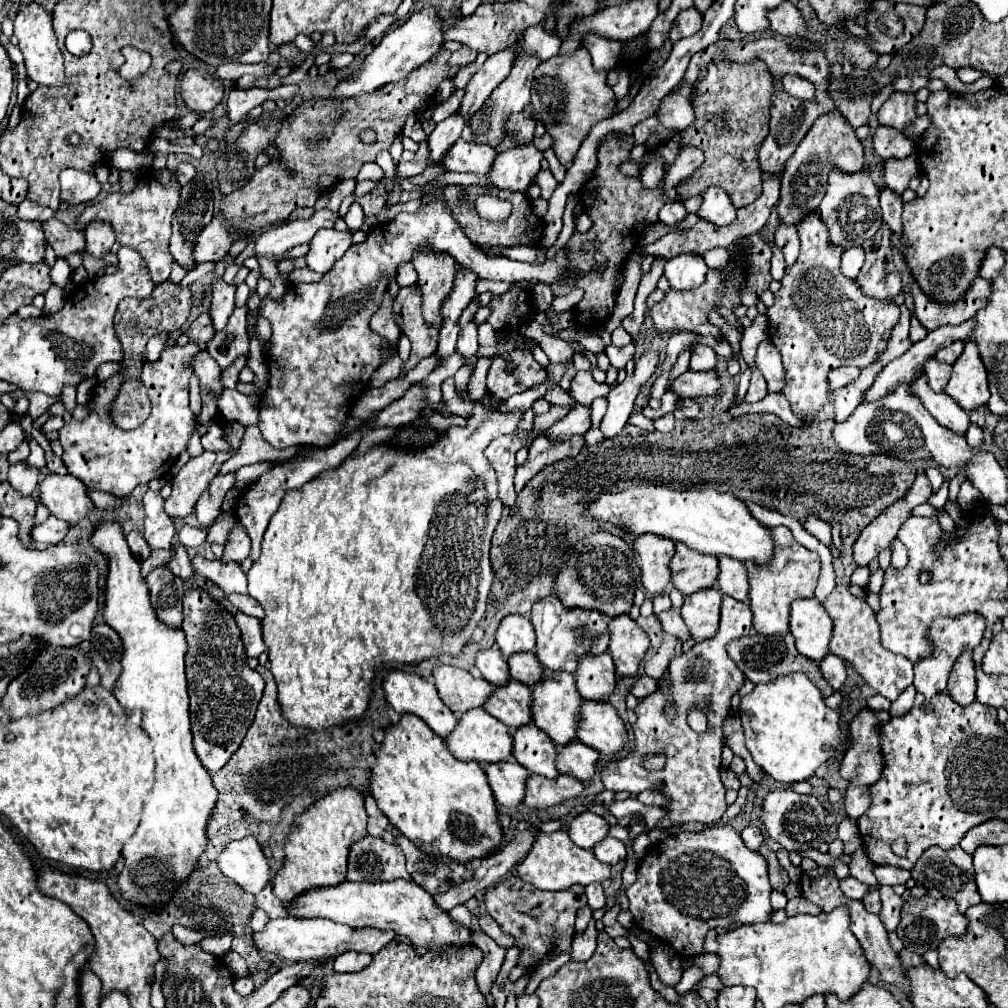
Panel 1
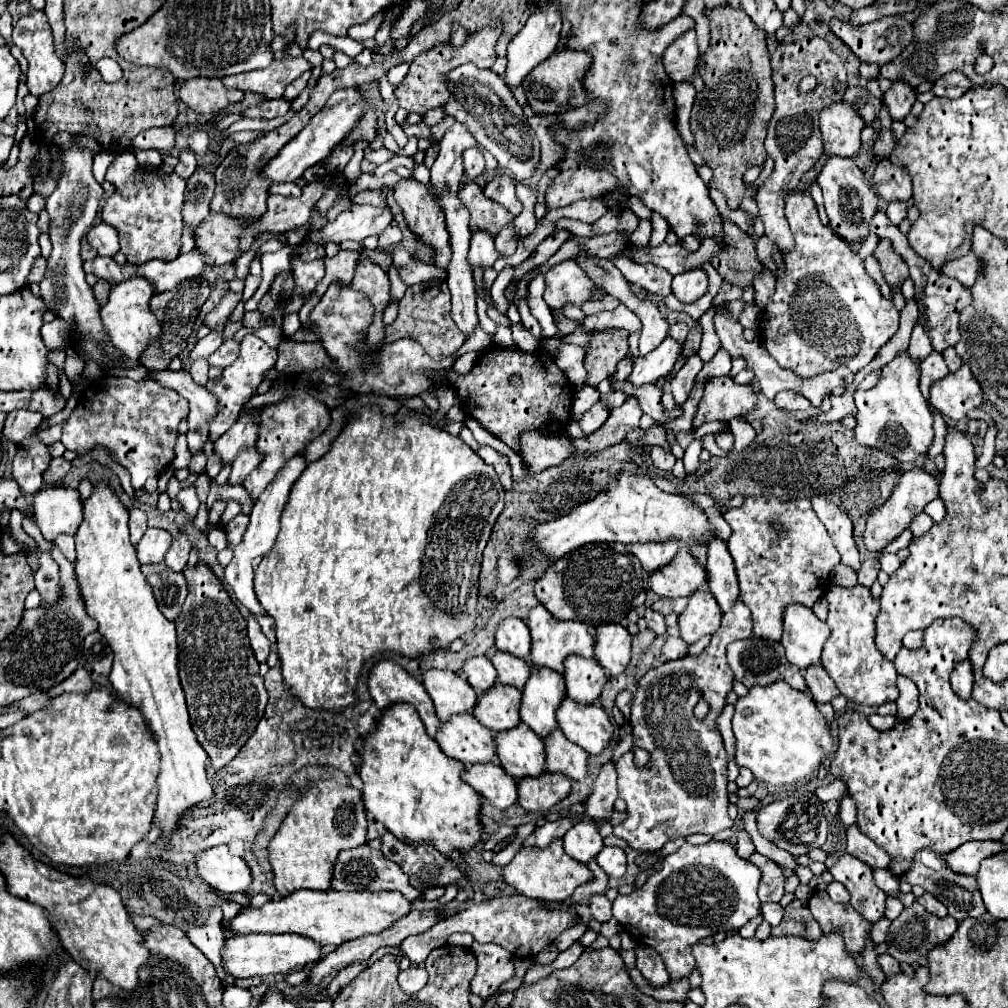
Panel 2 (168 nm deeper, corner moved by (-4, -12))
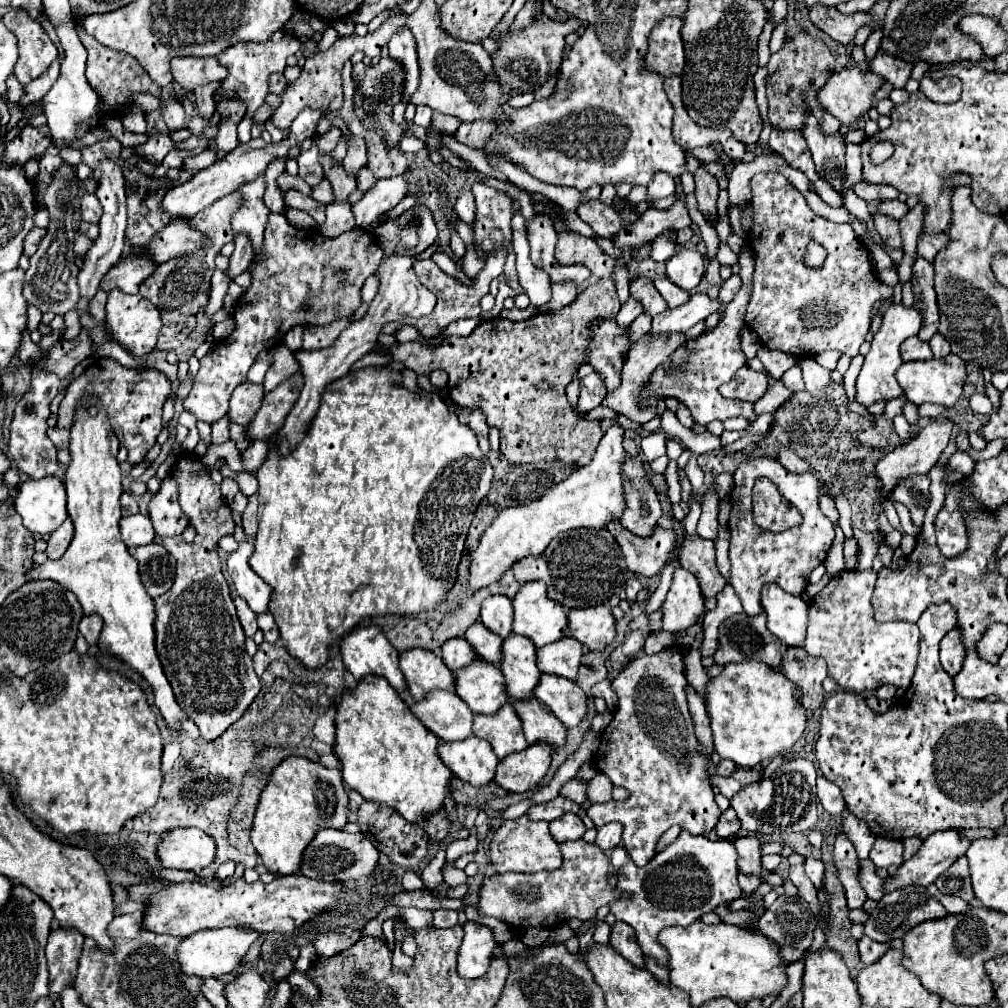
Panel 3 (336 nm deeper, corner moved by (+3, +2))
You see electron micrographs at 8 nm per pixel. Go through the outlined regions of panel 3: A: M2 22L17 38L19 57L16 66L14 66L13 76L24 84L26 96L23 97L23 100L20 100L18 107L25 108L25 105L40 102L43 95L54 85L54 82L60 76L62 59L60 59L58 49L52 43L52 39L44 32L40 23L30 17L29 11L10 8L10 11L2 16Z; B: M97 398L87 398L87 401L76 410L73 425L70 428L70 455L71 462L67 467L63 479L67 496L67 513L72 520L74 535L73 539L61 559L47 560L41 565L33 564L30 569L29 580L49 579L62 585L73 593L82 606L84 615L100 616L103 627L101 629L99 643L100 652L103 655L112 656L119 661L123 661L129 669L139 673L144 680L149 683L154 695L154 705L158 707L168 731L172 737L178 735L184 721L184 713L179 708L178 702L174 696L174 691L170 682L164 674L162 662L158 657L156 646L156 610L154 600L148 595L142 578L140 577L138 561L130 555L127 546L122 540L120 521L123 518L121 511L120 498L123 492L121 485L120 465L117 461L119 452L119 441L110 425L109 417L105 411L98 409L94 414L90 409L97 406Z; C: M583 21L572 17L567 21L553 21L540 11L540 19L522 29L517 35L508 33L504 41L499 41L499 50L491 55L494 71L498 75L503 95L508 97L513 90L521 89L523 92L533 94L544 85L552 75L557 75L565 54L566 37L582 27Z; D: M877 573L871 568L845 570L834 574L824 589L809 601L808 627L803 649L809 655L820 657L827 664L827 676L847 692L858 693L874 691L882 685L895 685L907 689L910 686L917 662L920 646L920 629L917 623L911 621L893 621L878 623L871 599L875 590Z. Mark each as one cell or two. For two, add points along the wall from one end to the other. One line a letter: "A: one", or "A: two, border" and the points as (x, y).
A: two, border (58, 57), (40, 76), (24, 84)
B: one
C: one
D: one

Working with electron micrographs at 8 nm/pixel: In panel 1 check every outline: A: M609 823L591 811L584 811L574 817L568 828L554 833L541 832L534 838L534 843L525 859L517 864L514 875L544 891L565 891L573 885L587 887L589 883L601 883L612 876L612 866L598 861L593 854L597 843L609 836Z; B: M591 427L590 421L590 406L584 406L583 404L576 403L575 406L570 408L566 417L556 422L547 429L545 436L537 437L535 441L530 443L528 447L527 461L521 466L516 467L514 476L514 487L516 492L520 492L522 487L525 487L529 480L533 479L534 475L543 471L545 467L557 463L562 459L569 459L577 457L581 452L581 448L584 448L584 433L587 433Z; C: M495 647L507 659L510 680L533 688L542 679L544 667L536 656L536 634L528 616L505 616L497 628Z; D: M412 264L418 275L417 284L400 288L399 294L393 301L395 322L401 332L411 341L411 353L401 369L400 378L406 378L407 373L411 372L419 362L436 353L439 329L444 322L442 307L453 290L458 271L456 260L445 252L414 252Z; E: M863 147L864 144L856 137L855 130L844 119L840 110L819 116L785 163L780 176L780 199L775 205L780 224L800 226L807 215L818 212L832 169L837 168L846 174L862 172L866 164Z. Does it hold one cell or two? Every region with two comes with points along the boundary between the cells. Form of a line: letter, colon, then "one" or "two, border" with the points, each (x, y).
A: two, border (565, 830), (576, 844), (591, 850)
B: two, border (545, 435), (552, 443), (563, 441), (577, 434), (582, 436)
C: two, border (535, 652), (515, 652), (507, 659)
D: two, border (418, 283), (421, 294), (422, 319), (431, 327), (438, 329)
E: one

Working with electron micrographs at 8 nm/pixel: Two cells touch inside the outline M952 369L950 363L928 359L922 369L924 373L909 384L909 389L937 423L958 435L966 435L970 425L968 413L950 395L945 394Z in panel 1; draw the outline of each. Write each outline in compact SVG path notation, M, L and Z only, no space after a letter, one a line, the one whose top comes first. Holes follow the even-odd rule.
M932 358L926 360L922 370L929 380L931 389L938 393L945 394L946 384L950 381L952 369L953 367L950 363L941 362L941 360Z
M925 372L909 384L909 389L937 423L942 427L948 427L958 435L966 435L970 425L968 413L957 404L957 401L950 398L950 395L933 391Z

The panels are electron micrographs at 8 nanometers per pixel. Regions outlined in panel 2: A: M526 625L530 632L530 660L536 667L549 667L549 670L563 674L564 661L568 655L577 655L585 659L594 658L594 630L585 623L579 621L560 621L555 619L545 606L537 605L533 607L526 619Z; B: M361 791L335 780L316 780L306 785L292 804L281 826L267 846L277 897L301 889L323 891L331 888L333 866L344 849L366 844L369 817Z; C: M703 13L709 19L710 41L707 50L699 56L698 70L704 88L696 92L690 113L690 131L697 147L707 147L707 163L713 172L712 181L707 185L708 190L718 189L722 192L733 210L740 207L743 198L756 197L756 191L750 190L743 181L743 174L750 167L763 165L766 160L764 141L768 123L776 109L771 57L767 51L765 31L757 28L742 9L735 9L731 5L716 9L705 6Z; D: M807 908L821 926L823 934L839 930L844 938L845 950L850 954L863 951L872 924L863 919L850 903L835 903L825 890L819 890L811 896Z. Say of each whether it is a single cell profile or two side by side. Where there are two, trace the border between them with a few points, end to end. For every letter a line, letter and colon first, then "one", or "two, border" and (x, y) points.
A: one
B: one
C: one
D: one

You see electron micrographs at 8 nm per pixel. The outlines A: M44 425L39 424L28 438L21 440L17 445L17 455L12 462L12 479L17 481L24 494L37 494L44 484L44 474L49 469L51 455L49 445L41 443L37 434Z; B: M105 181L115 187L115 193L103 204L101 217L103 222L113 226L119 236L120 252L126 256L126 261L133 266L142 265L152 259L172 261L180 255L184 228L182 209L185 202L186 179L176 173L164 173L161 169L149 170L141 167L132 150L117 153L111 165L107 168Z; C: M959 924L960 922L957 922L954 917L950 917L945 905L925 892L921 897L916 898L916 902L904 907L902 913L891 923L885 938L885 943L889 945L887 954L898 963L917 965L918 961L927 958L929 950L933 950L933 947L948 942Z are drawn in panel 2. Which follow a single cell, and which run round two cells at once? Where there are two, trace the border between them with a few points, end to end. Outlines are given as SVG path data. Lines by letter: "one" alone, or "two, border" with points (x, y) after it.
A: one
B: one
C: two, border (916, 902), (938, 916), (944, 917), (947, 913)

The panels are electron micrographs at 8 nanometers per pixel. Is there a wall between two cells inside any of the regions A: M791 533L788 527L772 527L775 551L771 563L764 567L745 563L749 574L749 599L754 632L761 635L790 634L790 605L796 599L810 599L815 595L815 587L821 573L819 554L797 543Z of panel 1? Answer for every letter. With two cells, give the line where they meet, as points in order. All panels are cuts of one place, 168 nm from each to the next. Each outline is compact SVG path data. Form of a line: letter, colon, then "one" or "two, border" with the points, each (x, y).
A: one

